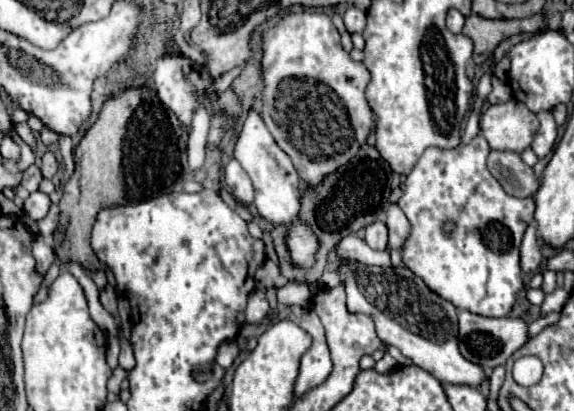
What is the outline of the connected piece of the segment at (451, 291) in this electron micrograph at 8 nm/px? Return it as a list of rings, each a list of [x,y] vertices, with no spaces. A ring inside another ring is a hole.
[[[475,136],[467,146],[453,150],[427,148],[405,180],[403,196],[397,200],[399,208],[411,222],[411,236],[401,250],[405,266],[421,276],[425,284],[441,298],[453,302],[459,310],[467,310],[481,316],[509,316],[519,292],[523,290],[523,272],[519,262],[521,236],[525,234],[527,220],[533,220],[535,200],[513,198],[505,194],[501,184],[491,176],[487,168],[487,156],[491,148],[483,136]],[[453,220],[457,224],[451,236],[445,236],[441,224]]]

